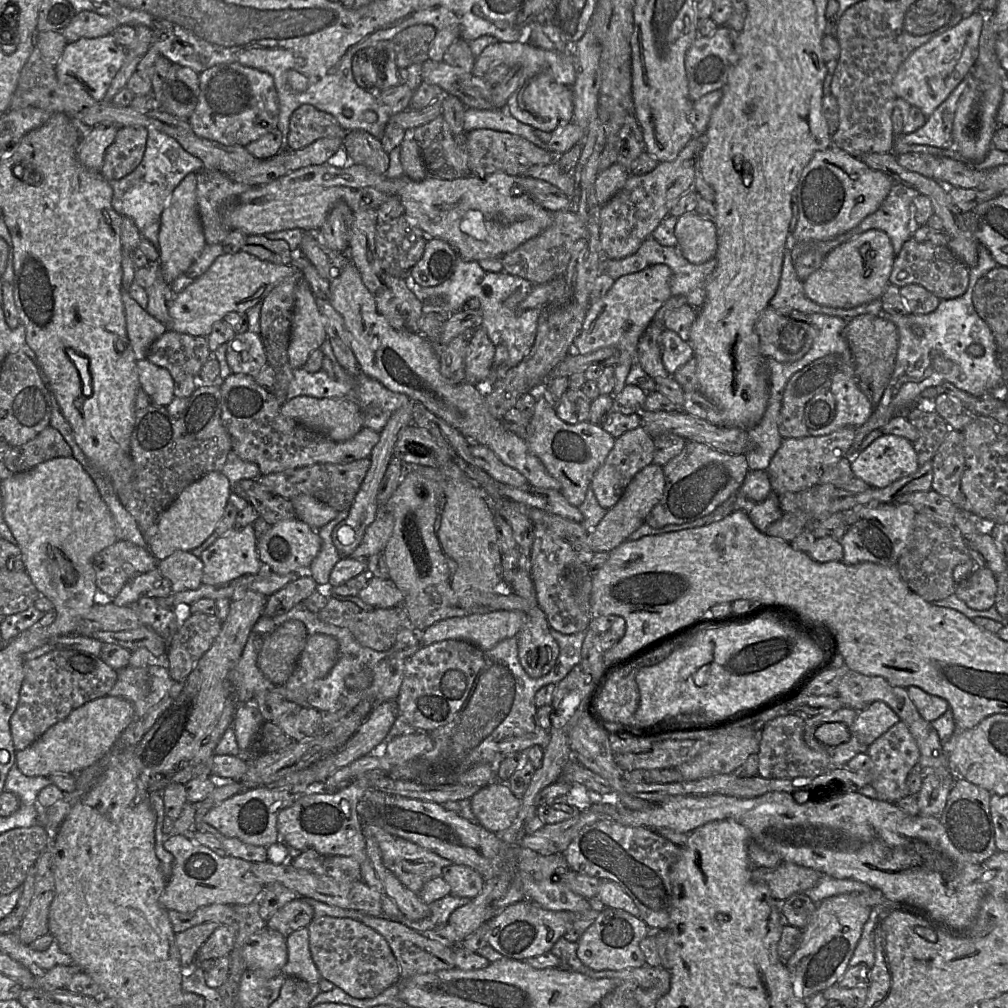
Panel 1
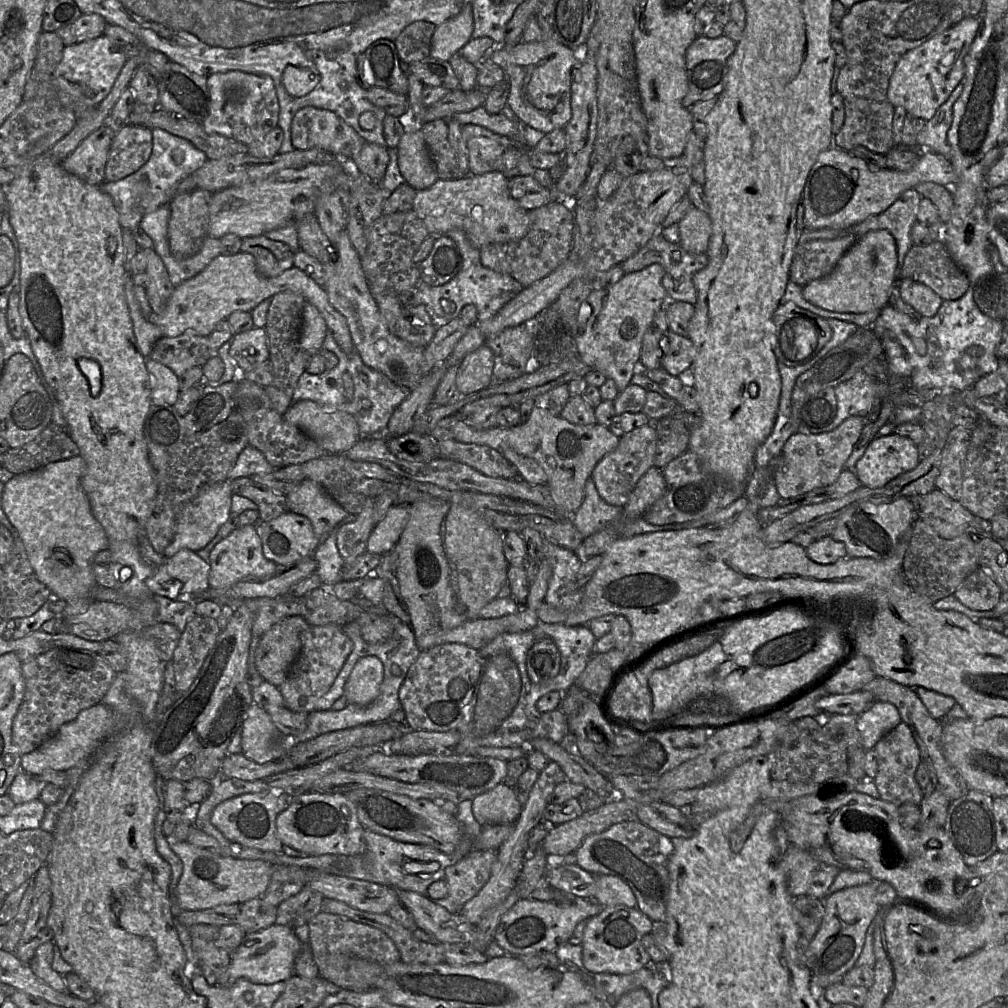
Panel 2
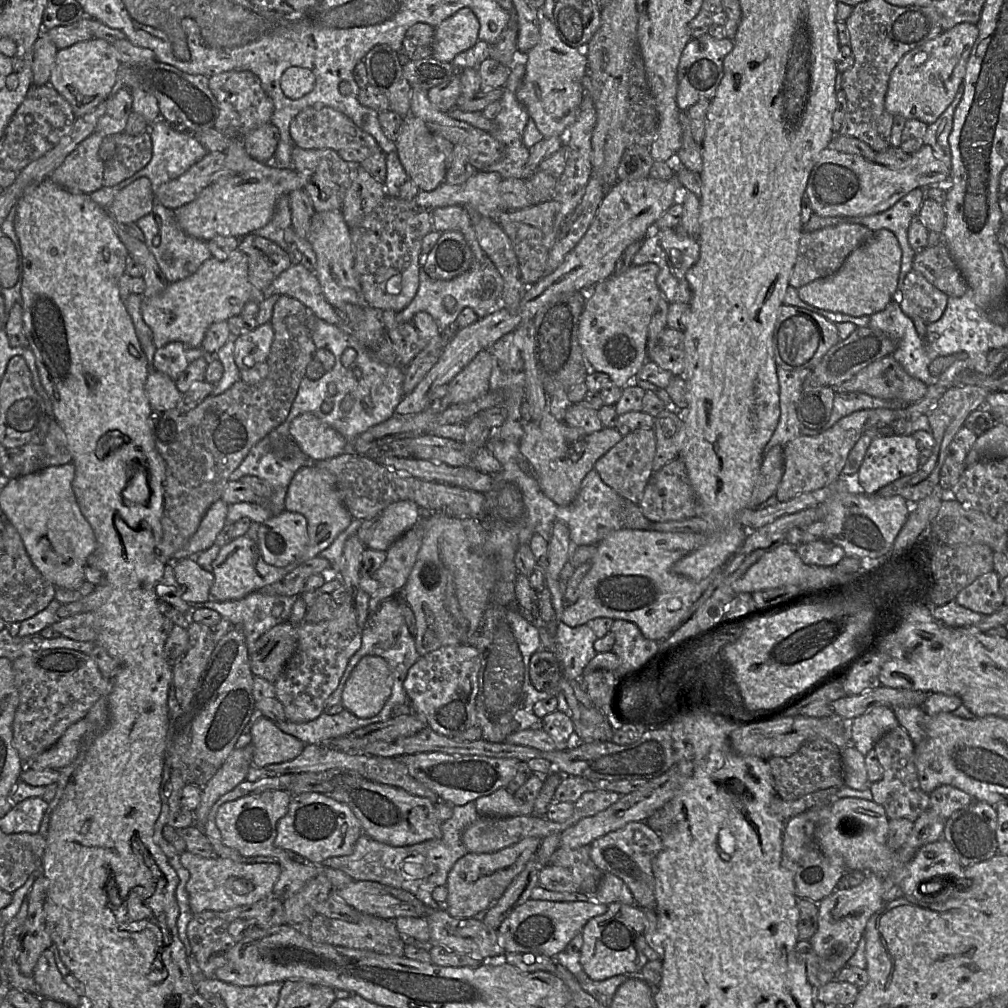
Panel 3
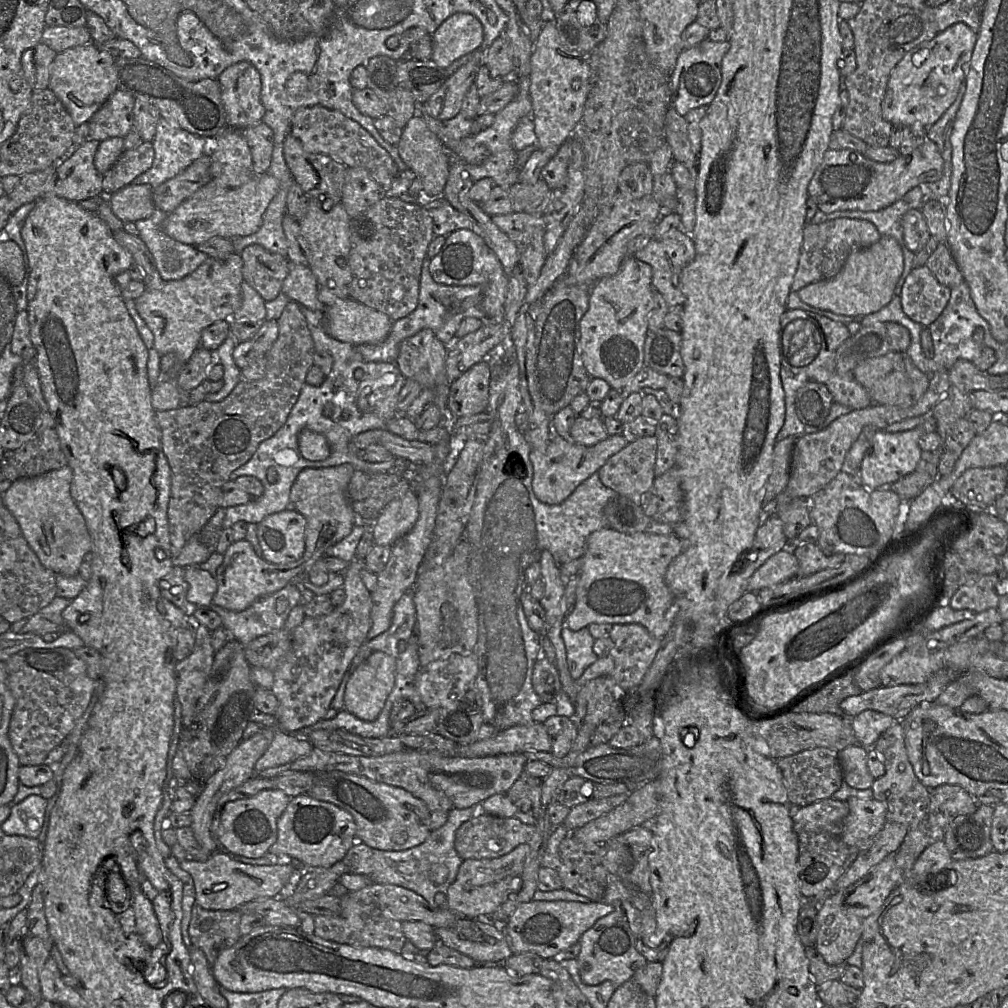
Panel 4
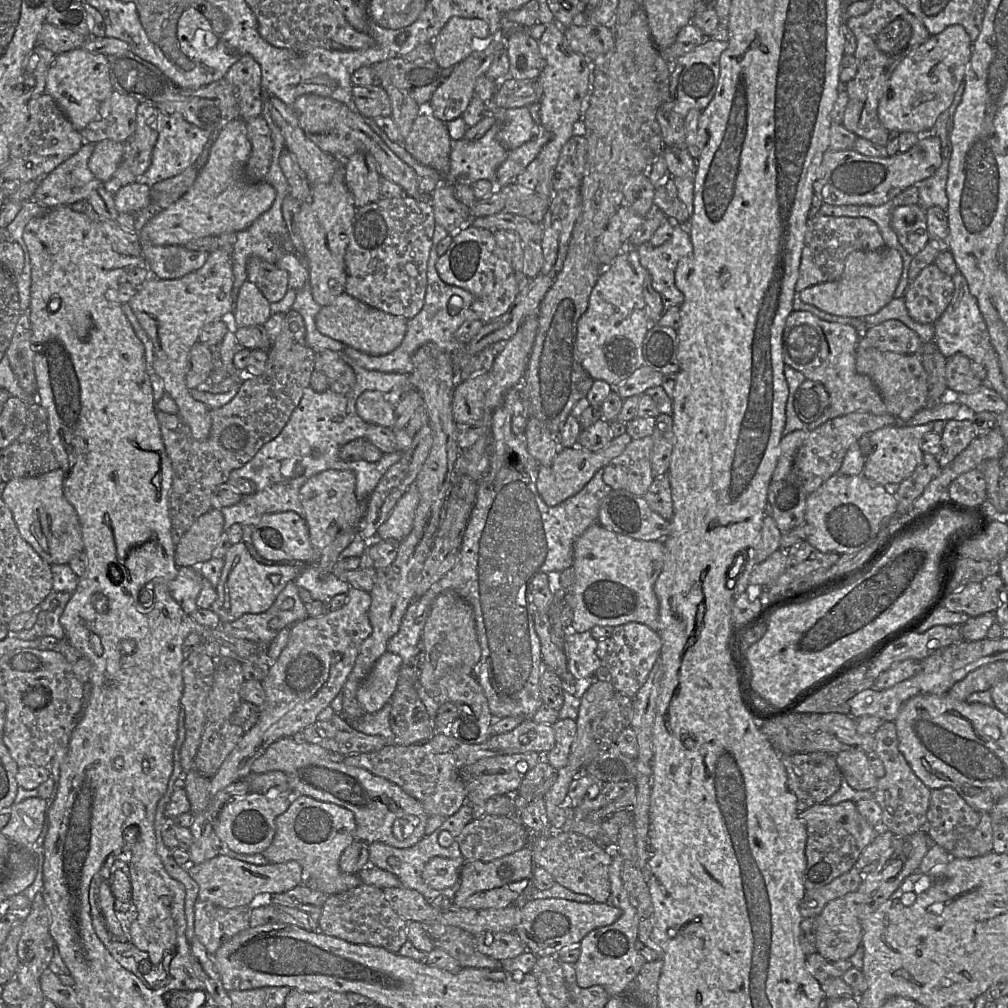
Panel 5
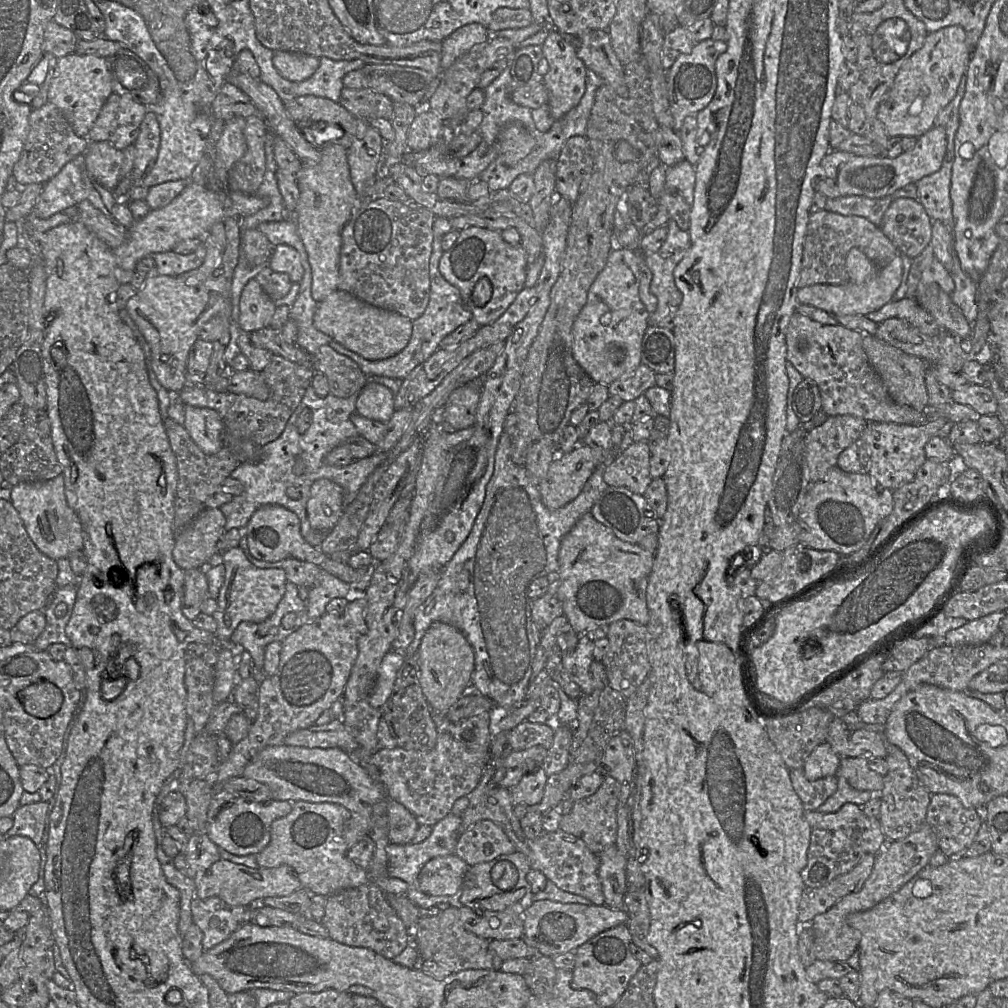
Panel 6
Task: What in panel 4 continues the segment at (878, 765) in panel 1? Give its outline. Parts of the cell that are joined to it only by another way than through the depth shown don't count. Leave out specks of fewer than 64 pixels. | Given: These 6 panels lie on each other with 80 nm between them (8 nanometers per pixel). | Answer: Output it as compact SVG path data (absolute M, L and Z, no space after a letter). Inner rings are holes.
M895 722L876 741L873 749L883 763L885 773L873 782L871 787L873 799L881 802L886 811L886 820L915 828L925 823L929 806L930 789L923 786L914 774L908 759L901 722Z

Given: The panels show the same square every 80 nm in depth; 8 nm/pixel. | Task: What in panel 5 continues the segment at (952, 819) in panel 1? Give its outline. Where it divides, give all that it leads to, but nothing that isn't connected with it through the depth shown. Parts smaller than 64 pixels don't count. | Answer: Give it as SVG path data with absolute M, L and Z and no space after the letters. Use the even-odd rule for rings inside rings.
M981 813L978 826L961 835L949 853L951 858L975 858L986 855L993 850L991 815Z

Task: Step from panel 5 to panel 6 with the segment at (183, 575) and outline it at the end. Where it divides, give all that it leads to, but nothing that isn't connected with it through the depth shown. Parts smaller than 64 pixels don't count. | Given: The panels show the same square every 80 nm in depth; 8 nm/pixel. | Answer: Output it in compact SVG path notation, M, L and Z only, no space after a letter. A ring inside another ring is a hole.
M194 568L184 573L182 611L188 619L193 621L202 612L202 603L210 597L208 581L203 570Z

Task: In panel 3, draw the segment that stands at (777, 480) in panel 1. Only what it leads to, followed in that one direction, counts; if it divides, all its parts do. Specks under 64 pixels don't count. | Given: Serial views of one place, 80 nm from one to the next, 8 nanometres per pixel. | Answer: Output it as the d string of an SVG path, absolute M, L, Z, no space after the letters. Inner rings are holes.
M930 385L925 396L916 403L909 404L898 409L865 409L851 413L838 420L831 428L814 436L803 436L789 441L783 447L784 472L776 490L779 502L788 501L802 493L821 489L833 483L841 474L851 449L863 433L863 425L866 420L878 420L880 432L889 433L887 427L897 420L910 419L926 414L936 402L943 396L947 388L944 386Z

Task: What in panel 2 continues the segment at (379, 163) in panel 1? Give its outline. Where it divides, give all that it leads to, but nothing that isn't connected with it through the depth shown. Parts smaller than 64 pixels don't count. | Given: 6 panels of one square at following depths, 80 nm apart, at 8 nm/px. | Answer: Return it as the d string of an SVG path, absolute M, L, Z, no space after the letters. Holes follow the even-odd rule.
M366 142L360 152L350 159L355 163L355 172L381 182L389 163L388 148Z

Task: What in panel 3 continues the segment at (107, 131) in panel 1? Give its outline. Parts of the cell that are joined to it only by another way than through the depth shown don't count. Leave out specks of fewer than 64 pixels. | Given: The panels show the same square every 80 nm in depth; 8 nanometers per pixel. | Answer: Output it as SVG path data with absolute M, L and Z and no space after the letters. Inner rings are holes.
M98 132L92 133L65 158L49 179L73 193L90 195L102 188L105 162L99 156L99 149L104 139Z

